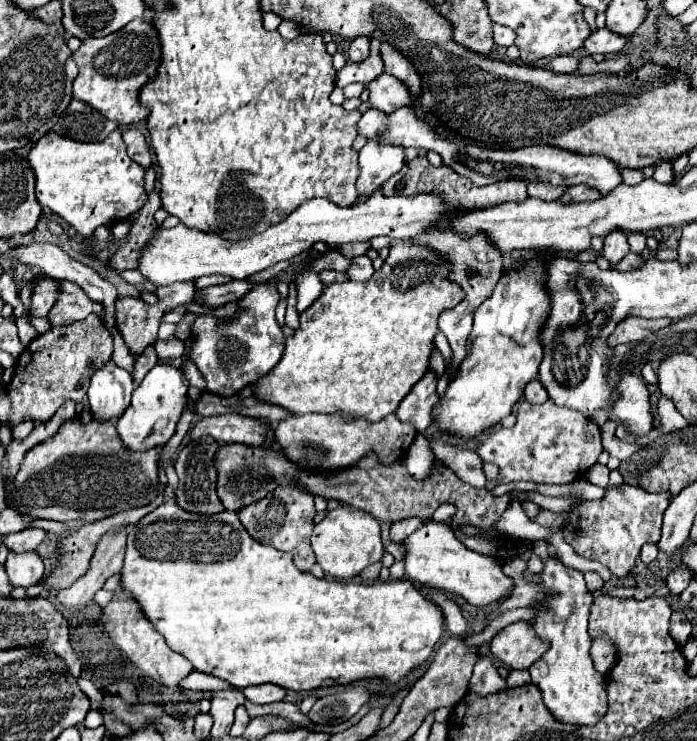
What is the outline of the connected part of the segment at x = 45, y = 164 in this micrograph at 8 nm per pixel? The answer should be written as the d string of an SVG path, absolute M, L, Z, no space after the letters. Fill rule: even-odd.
M120 129L102 143L80 143L58 133L48 133L28 151L26 161L32 165L36 177L36 197L40 205L68 221L82 237L90 237L98 225L116 225L118 221L128 219L146 203L144 169L128 157Z

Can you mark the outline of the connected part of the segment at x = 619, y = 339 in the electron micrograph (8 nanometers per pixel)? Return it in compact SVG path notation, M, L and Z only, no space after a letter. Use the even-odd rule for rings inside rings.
M626 317L624 321L618 323L616 331L610 335L608 343L610 345L620 345L620 343L636 343L648 337L650 333L664 329L664 325L670 325L670 319L642 319L642 317Z

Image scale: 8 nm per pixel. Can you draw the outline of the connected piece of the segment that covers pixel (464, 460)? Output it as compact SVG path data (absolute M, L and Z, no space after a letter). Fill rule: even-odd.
M432 443L436 459L440 459L446 467L450 467L462 481L470 483L472 487L484 487L486 485L486 475L482 469L482 461L474 451L446 445L446 443Z

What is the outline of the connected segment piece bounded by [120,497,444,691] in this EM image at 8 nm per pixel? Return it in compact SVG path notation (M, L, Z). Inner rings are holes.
M176 499L164 501L128 533L120 587L132 593L144 617L164 635L168 647L184 655L194 669L220 677L244 689L260 683L276 683L284 689L310 691L316 687L350 683L366 677L382 677L398 683L410 669L422 665L442 635L444 615L408 579L398 581L330 581L300 573L290 553L282 553L254 541L232 511L212 517L180 509ZM202 553L234 553L220 561L200 561Z

